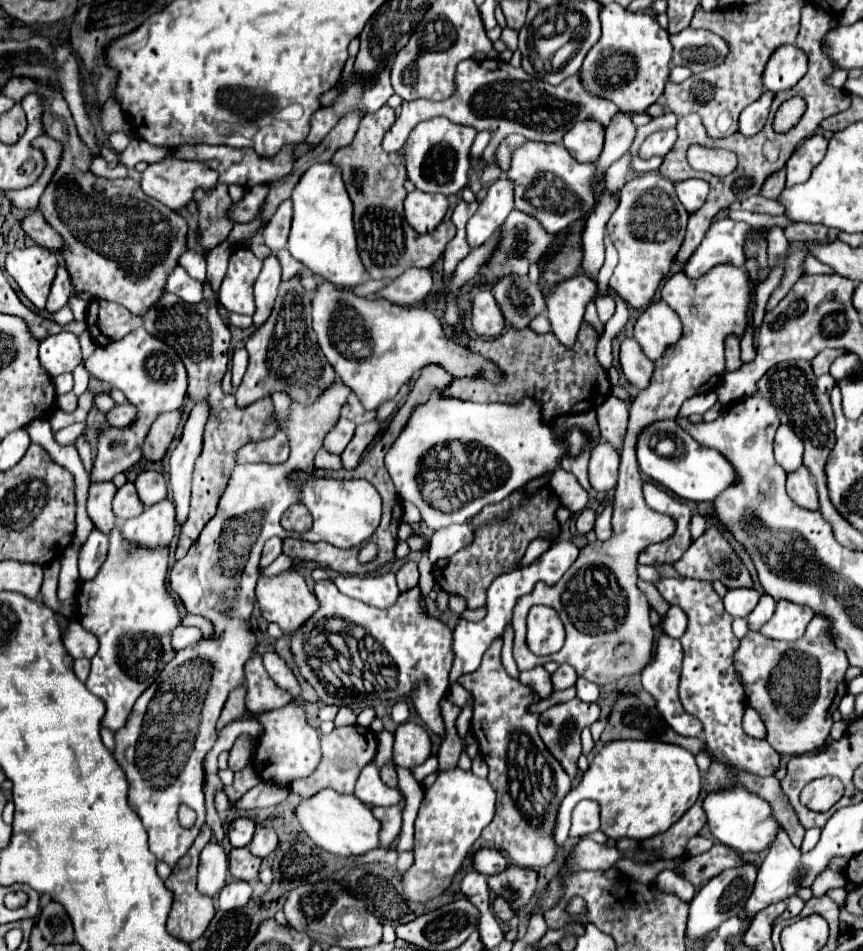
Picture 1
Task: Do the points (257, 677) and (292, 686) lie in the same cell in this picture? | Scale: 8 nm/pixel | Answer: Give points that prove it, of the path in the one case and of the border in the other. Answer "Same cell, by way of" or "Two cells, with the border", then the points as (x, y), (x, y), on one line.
Two cells, with the border (261, 652), (267, 674), (269, 674), (272, 681), (280, 689), (285, 689), (288, 692), (292, 701)

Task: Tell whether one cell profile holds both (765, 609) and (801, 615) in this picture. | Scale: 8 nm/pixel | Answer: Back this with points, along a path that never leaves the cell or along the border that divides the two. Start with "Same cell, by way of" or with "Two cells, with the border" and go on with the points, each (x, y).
Two cells, with the border (759, 631), (761, 629), (761, 626), (769, 622), (769, 620), (771, 620), (771, 618), (773, 617), (773, 614), (775, 614), (776, 601)

